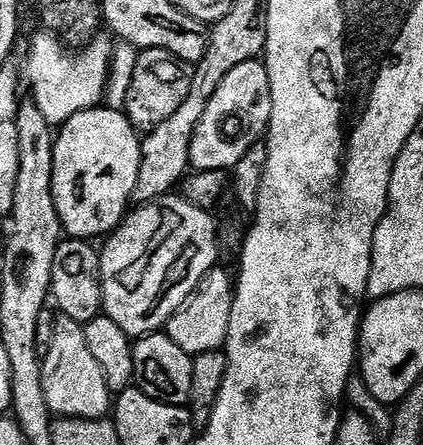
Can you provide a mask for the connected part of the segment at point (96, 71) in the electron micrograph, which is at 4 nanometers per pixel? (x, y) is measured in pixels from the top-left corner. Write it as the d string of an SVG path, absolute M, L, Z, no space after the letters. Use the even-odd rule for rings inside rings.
M42 32L35 40L28 56L28 76L35 93L32 100L51 127L61 127L76 112L94 109L103 103L111 54L111 41L102 39L102 36L95 37L79 52L68 51L65 45L49 32Z

